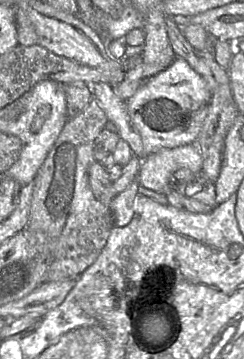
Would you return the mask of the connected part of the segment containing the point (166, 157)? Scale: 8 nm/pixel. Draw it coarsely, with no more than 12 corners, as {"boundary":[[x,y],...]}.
{"boundary":[[195,144],[162,148],[145,157],[140,185],[166,195],[173,174],[202,172]]}

